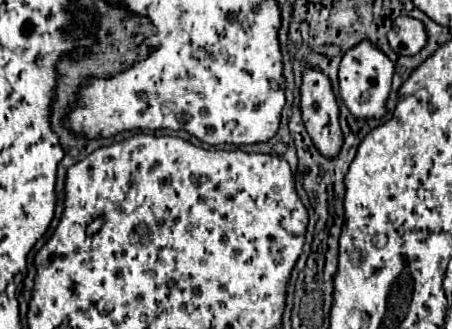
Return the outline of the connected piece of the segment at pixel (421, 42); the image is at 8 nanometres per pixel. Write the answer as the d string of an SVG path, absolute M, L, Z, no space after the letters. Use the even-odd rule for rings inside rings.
M399 17L387 37L397 55L417 55L427 45L425 27L413 17Z

